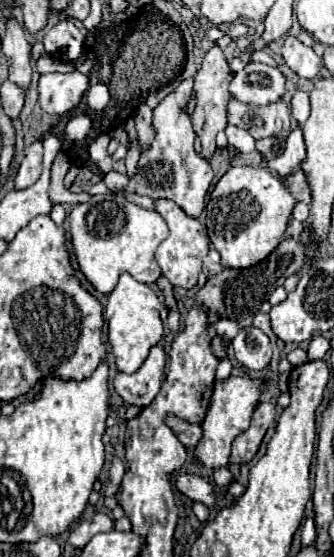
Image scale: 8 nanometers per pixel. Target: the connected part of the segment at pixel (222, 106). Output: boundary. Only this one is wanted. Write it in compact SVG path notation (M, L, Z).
M214 44L214 46L208 50L208 54L206 54L206 58L204 58L204 64L202 64L202 68L198 70L198 76L196 76L196 80L194 80L194 90L196 90L198 106L196 106L194 114L192 114L192 124L194 124L196 136L202 140L202 152L200 152L200 156L202 156L204 160L210 160L210 158L212 158L212 154L216 152L216 142L214 142L214 138L216 138L216 134L218 134L220 130L224 130L226 124L228 124L228 98L230 98L230 94L228 94L228 84L230 84L230 80L232 80L232 70L228 68L228 62L224 60L222 50Z

